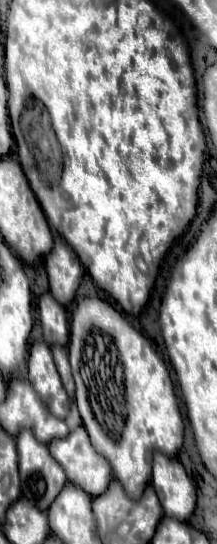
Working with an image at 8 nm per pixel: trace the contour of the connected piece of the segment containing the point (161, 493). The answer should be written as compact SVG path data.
M154 451L152 485L166 517L186 521L192 515L196 507L196 491L184 465L176 457Z

